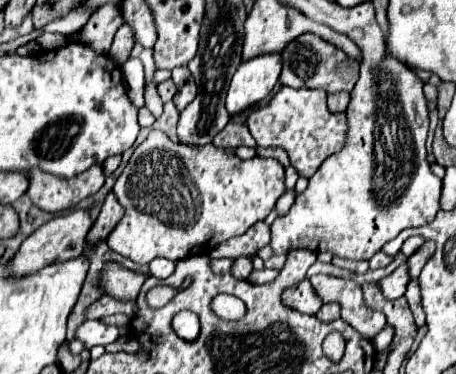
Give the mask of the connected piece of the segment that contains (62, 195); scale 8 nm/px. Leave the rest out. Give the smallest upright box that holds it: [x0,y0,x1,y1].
[28,166,104,212]

